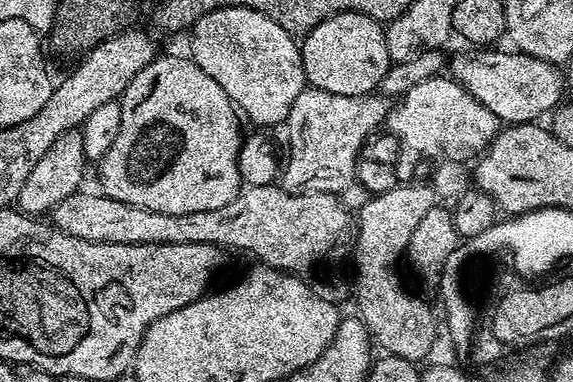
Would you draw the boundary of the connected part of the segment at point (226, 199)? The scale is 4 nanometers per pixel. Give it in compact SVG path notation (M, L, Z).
M155 56L154 61L148 63L148 67L144 67L144 71L140 71L140 75L136 75L132 79L132 83L128 83L128 87L122 92L120 104L122 106L120 135L116 135L116 143L112 143L112 147L101 157L98 165L100 166L98 177L102 180L100 189L106 196L116 199L120 203L132 203L132 207L144 207L148 211L162 211L164 215L188 215L192 211L216 211L216 207L224 207L224 203L232 203L232 199L236 199L242 192L244 184L240 167L237 166L237 159L243 143L244 130L242 131L238 126L239 110L230 102L228 95L224 95L224 87L220 87L220 83L216 83L216 79L204 75L204 71L200 71L200 67L189 56Z

